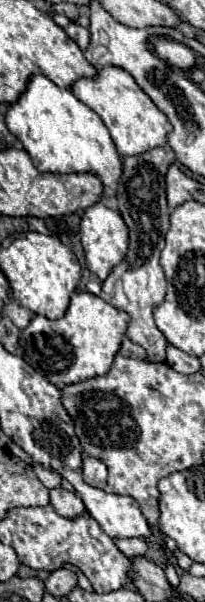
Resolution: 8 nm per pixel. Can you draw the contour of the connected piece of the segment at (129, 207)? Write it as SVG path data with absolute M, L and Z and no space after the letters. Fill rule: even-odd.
M156 147L146 151L144 155L134 155L134 157L124 157L124 175L118 183L118 207L120 213L126 221L126 225L130 227L130 249L126 253L126 257L114 267L114 271L108 275L108 279L102 283L102 299L110 299L112 303L112 293L116 287L122 287L124 295L128 297L128 305L124 307L124 311L130 315L130 327L128 327L128 337L130 341L134 341L136 345L144 347L148 353L148 361L164 361L166 359L166 337L158 331L158 327L154 325L154 309L162 303L162 299L166 297L166 277L164 271L160 267L160 253L164 247L164 235L168 231L168 205L166 205L166 193L164 193L164 175L168 165L174 163L174 153L170 149L164 147Z

